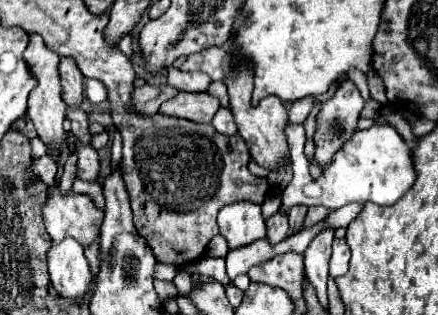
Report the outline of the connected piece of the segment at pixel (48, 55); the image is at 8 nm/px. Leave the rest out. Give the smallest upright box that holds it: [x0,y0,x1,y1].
[24,34,66,150]

